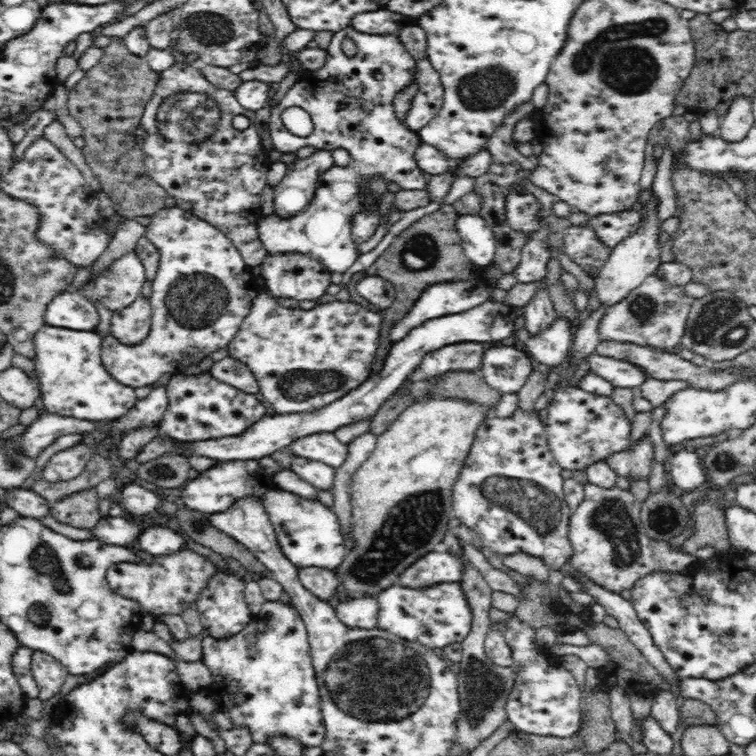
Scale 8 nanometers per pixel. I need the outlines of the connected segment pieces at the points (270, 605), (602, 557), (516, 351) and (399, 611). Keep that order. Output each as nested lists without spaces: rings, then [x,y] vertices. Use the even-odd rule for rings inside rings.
[[[264,602],[260,612],[253,616],[252,622],[240,632],[227,638],[209,636],[202,640],[202,664],[212,675],[212,688],[230,690],[232,706],[224,708],[218,694],[212,696],[214,706],[230,718],[233,725],[246,726],[254,743],[268,743],[272,735],[283,734],[299,740],[303,746],[320,746],[324,742],[325,728],[322,718],[319,684],[312,664],[308,633],[304,621],[300,619],[296,608],[282,602]]]
[[[590,482],[584,485],[583,501],[573,510],[570,515],[569,535],[570,545],[572,545],[572,560],[568,562],[572,571],[584,575],[596,583],[596,585],[609,592],[620,593],[623,590],[632,590],[636,581],[642,576],[648,576],[652,572],[683,572],[693,566],[698,559],[694,554],[685,554],[681,548],[671,548],[668,541],[651,540],[642,530],[640,522],[642,502],[629,491],[620,489],[617,486],[612,488],[600,488],[600,486]]]
[[[500,346],[485,350],[479,372],[492,388],[512,394],[526,384],[532,371],[530,355],[523,347]]]
[[[461,582],[434,584],[430,588],[392,586],[378,595],[378,628],[435,649],[438,652],[454,642],[462,642],[472,627],[472,610]]]

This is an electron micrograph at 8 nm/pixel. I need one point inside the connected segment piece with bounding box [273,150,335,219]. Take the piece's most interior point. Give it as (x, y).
(295, 191)

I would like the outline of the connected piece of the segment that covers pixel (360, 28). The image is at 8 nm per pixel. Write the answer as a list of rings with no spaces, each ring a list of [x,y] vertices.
[[[382,9],[374,12],[356,14],[352,18],[350,25],[354,27],[354,30],[366,34],[384,35],[395,33],[400,35],[402,28],[413,22],[410,17],[392,12],[388,9]]]

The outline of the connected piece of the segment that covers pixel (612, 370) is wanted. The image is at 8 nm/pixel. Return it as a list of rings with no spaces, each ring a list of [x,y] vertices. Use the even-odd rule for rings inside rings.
[[[592,354],[585,361],[592,373],[606,379],[614,387],[635,389],[647,379],[642,368],[625,360]]]

